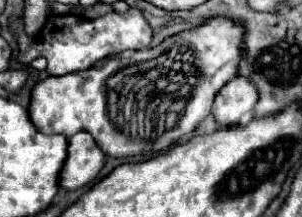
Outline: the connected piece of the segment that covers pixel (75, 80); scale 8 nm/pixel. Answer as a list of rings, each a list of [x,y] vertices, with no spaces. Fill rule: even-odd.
[[[209,18],[203,26],[197,26],[195,30],[183,30],[183,34],[173,34],[171,38],[165,38],[159,46],[129,50],[119,56],[105,58],[89,70],[49,76],[41,80],[31,92],[31,122],[43,134],[71,136],[59,186],[63,190],[77,190],[99,176],[107,156],[127,158],[143,152],[161,152],[175,144],[183,134],[191,134],[197,124],[205,116],[209,116],[215,94],[223,88],[227,80],[237,76],[239,62],[243,60],[243,34],[245,26],[241,22],[235,22],[233,18]]]

